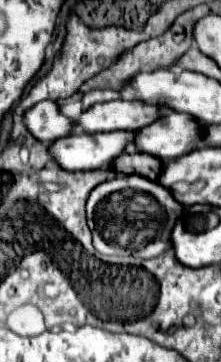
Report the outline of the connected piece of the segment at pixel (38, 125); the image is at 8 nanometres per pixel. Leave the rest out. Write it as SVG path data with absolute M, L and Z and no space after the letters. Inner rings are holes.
M42 101L26 111L28 131L42 143L52 143L58 137L72 133L74 121L64 117L54 101Z

